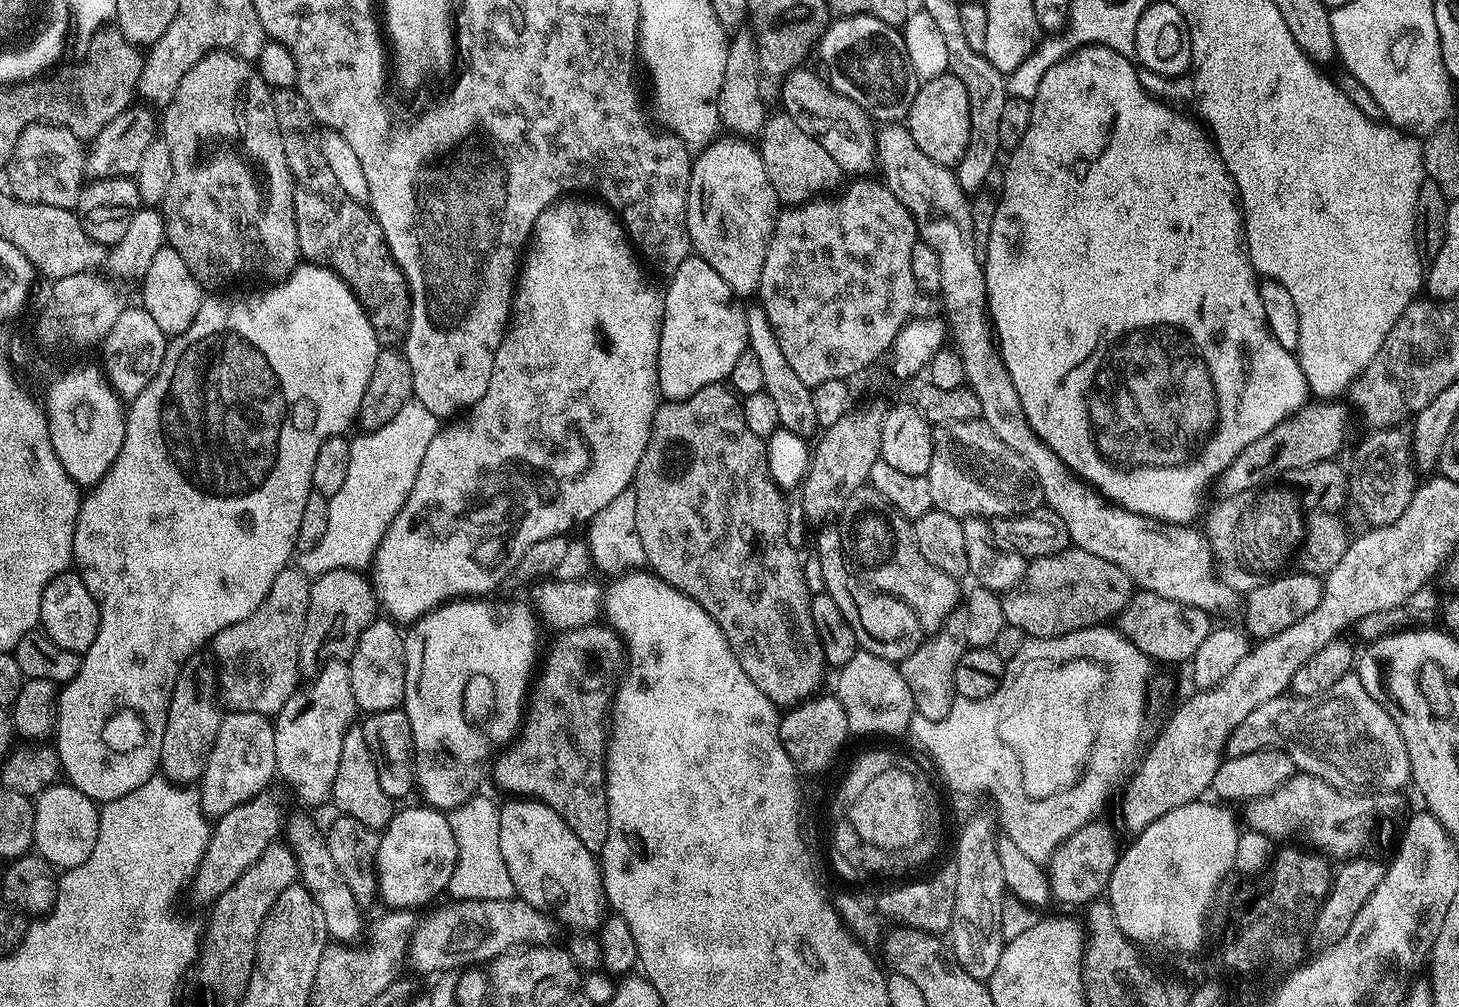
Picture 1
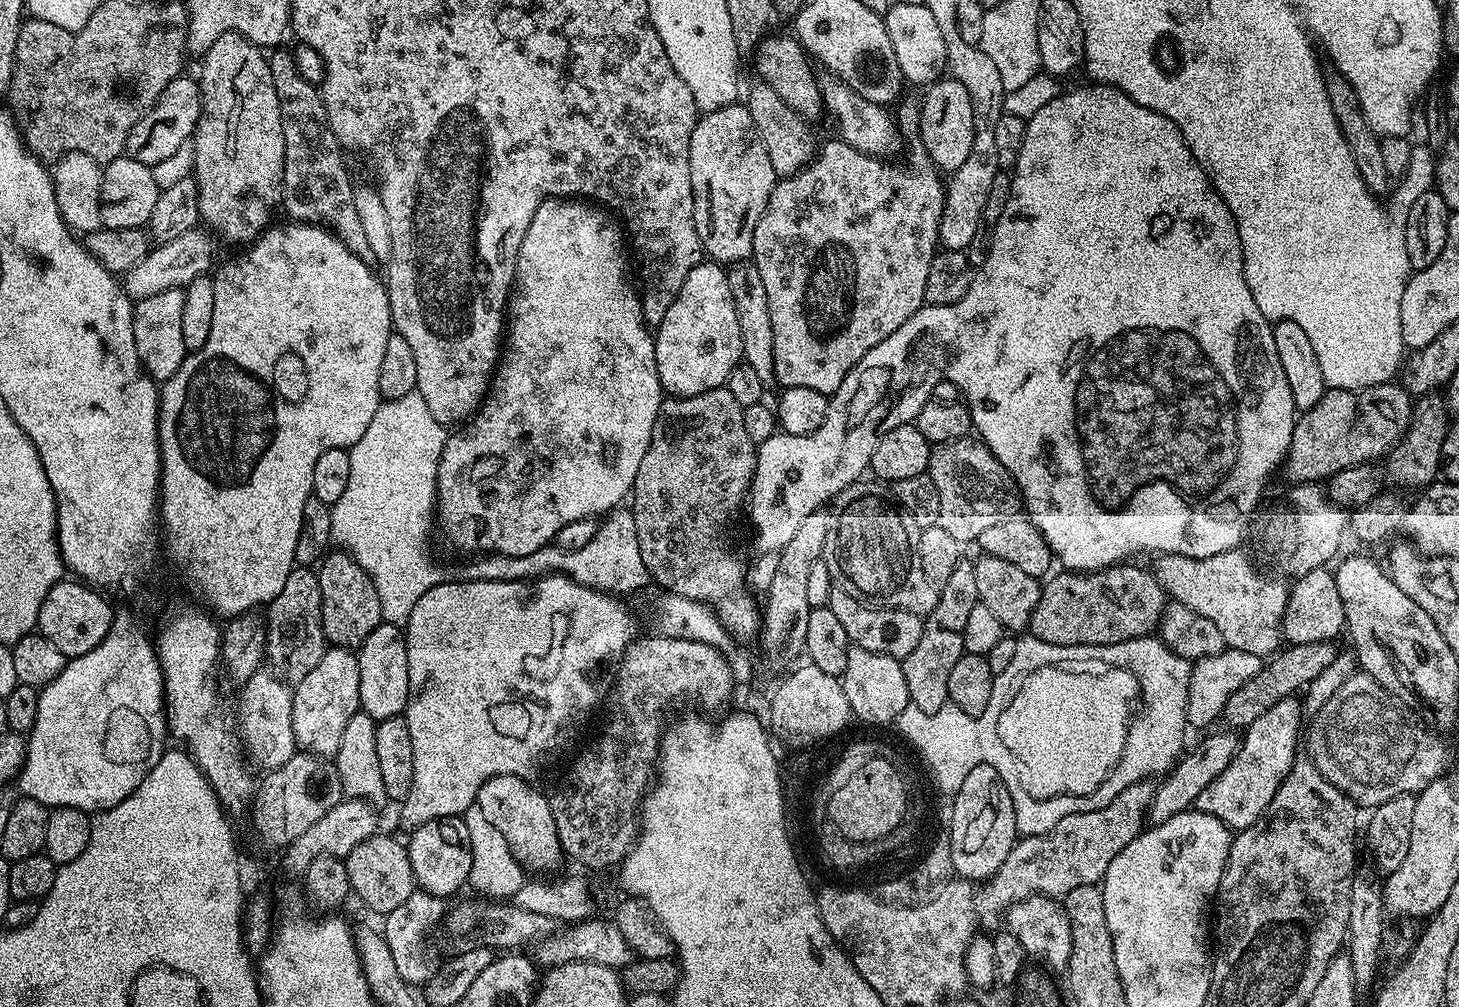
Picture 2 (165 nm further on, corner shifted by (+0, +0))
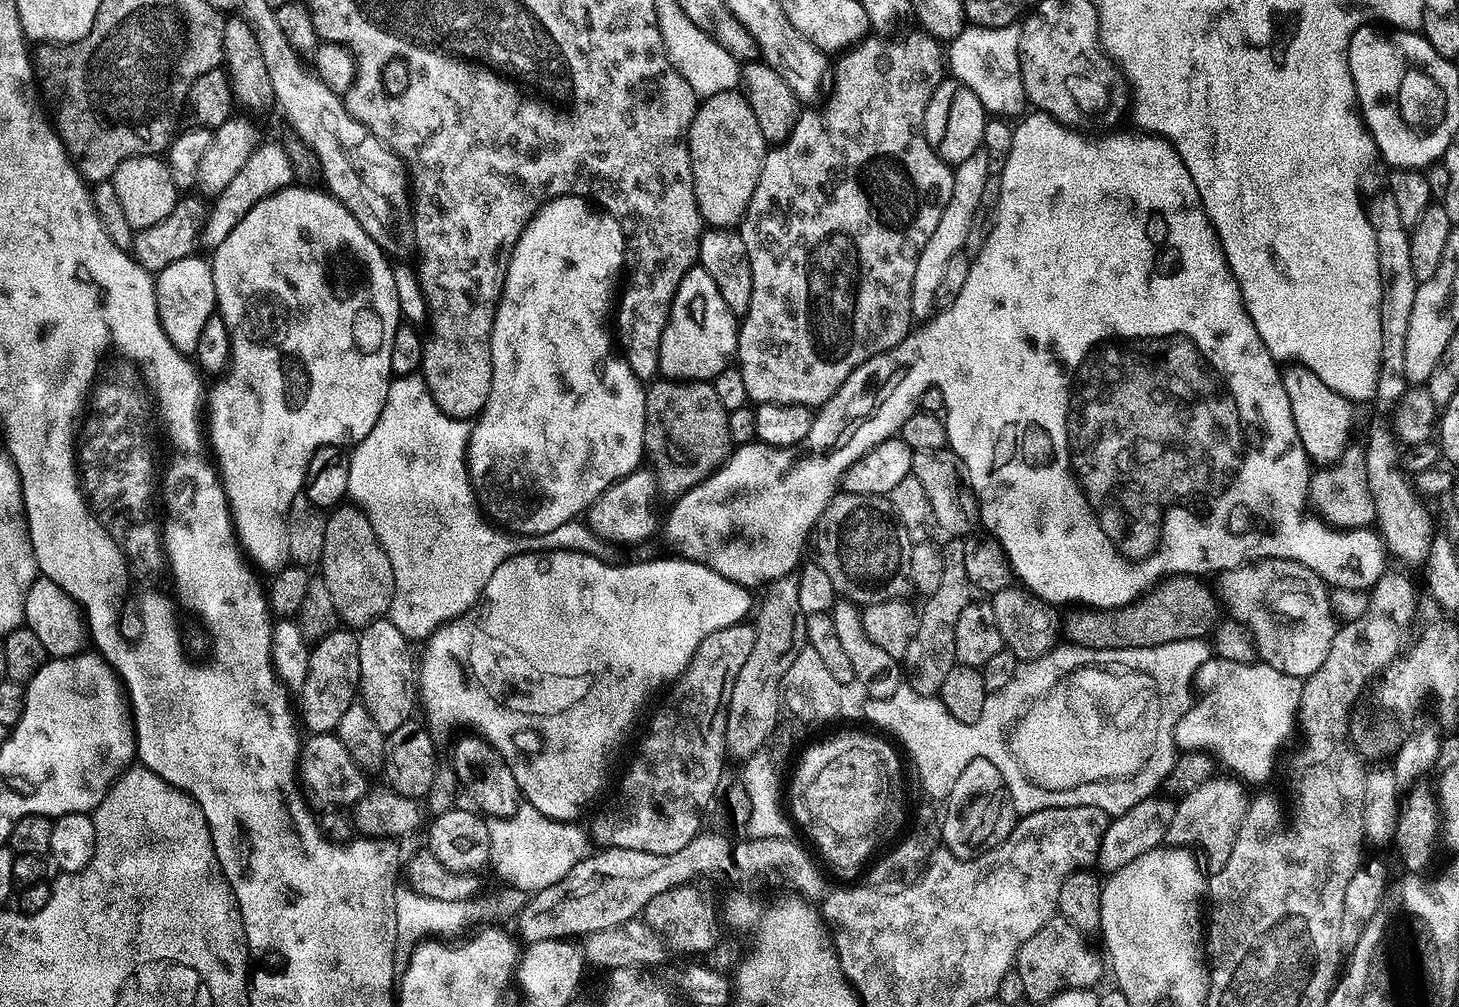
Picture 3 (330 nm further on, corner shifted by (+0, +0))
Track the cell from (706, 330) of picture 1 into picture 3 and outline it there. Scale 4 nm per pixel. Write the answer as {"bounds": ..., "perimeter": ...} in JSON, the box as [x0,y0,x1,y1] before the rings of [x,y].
{"bounds":[660,266,738,382],"perimeter":[[[699,266],[682,278],[670,304],[666,330],[660,347],[661,377],[681,382],[710,382],[733,363],[736,355],[738,318],[726,306],[710,274]]]}

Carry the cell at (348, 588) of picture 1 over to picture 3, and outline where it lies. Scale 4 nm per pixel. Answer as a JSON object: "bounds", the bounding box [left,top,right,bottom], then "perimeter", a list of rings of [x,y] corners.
{"bounds":[318,506,394,630],"perimeter":[[[355,506],[344,507],[337,507],[325,522],[325,546],[318,576],[326,582],[326,590],[330,590],[339,623],[352,630],[363,630],[387,613],[394,598],[394,570],[366,514]]]}

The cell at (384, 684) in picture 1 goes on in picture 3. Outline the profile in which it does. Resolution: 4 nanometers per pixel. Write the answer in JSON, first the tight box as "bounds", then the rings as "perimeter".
{"bounds":[358,618,418,734],"perimeter":[[[387,618],[376,620],[373,624],[368,624],[359,633],[358,642],[358,666],[360,667],[360,691],[359,699],[370,710],[370,718],[374,718],[378,730],[385,734],[398,730],[402,722],[413,719],[418,708],[418,664],[412,660],[413,645],[404,637],[402,630],[394,626],[394,622]]]}

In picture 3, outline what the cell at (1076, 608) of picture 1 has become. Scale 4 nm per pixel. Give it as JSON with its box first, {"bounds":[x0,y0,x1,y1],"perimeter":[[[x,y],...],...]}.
{"bounds":[1062,576,1218,650],"perimeter":[[[1169,576],[1148,589],[1144,595],[1138,597],[1121,608],[1089,608],[1076,606],[1071,609],[1069,616],[1062,620],[1062,632],[1067,643],[1076,644],[1079,648],[1094,650],[1122,650],[1123,648],[1149,648],[1162,646],[1166,642],[1179,640],[1199,640],[1207,637],[1218,623],[1218,600],[1213,589],[1204,585],[1205,581],[1199,576]]]}

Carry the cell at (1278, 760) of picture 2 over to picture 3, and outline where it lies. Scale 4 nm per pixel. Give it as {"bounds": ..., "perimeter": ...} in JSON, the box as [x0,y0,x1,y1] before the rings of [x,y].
{"bounds":[1167,774,1250,873],"perimeter":[[[1217,774],[1211,780],[1202,782],[1202,786],[1179,797],[1174,810],[1174,822],[1170,822],[1167,843],[1172,846],[1191,846],[1199,850],[1202,856],[1204,851],[1207,871],[1214,873],[1222,870],[1226,858],[1230,858],[1238,826],[1242,826],[1242,818],[1250,803],[1249,793],[1244,793],[1243,787],[1245,785],[1239,779],[1228,774]]]}

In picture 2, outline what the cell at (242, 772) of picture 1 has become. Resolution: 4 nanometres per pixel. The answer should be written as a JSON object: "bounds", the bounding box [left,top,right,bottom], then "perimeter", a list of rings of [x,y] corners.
{"bounds":[238,670,298,770],"perimeter":[[[257,670],[247,677],[244,693],[240,696],[240,724],[238,720],[238,736],[243,747],[264,767],[271,770],[290,762],[298,749],[294,730],[292,729],[292,694],[288,688],[272,672]]]}

